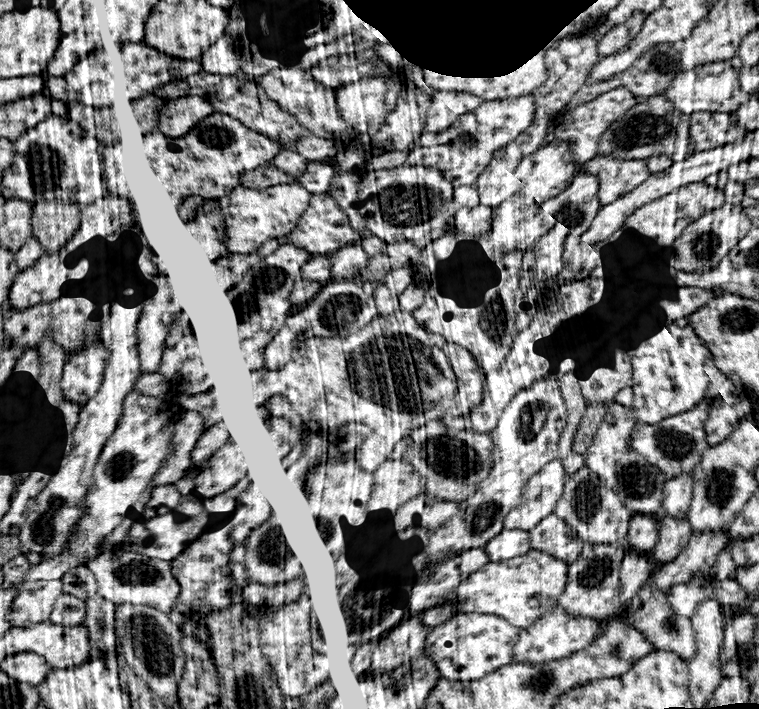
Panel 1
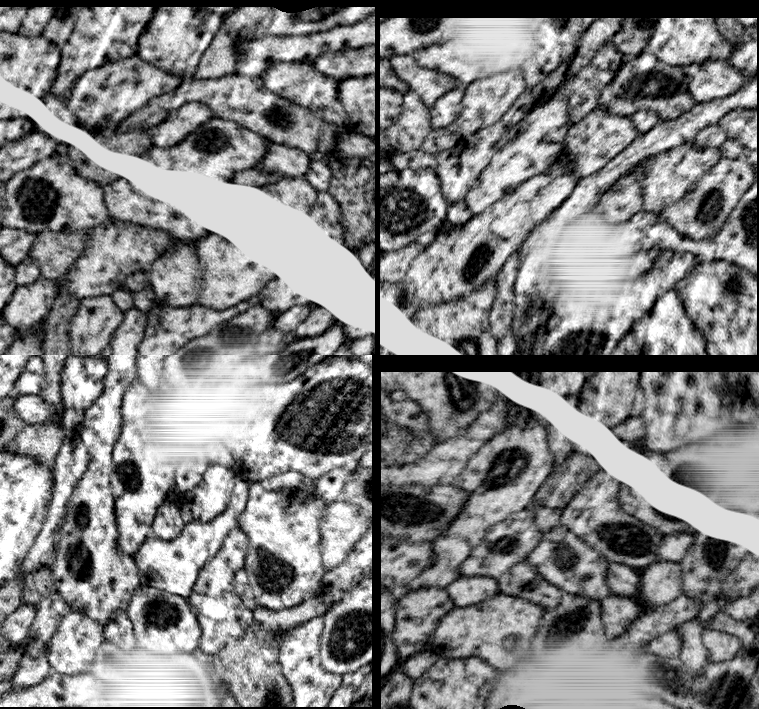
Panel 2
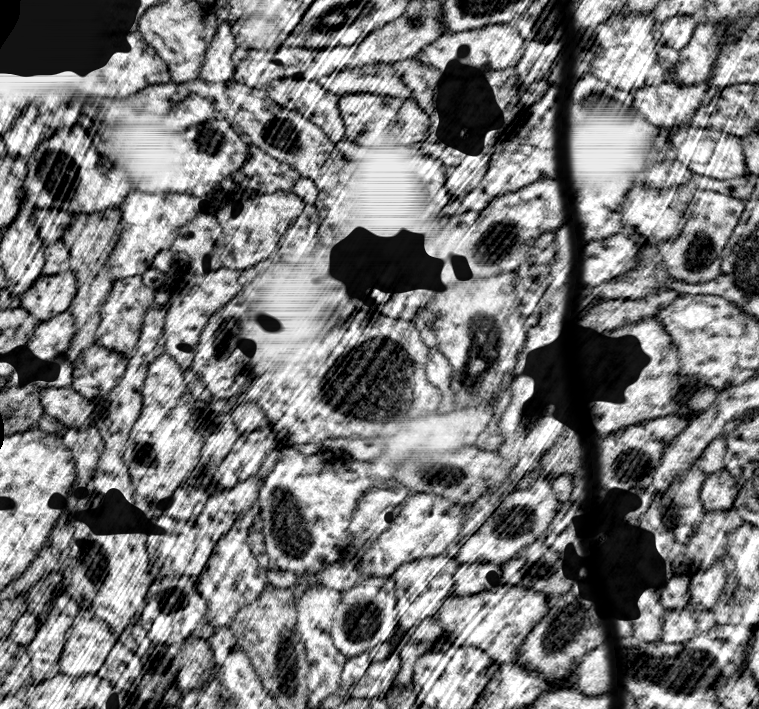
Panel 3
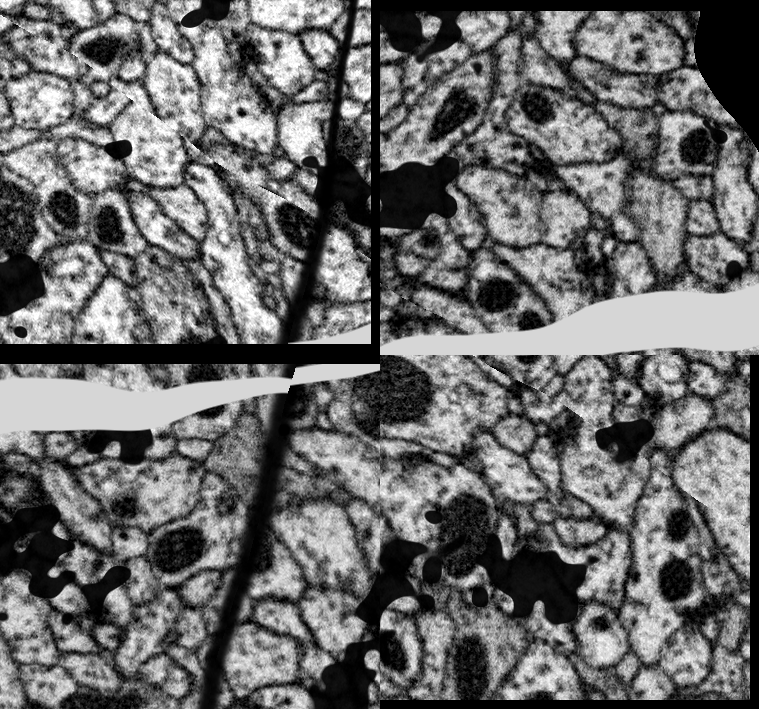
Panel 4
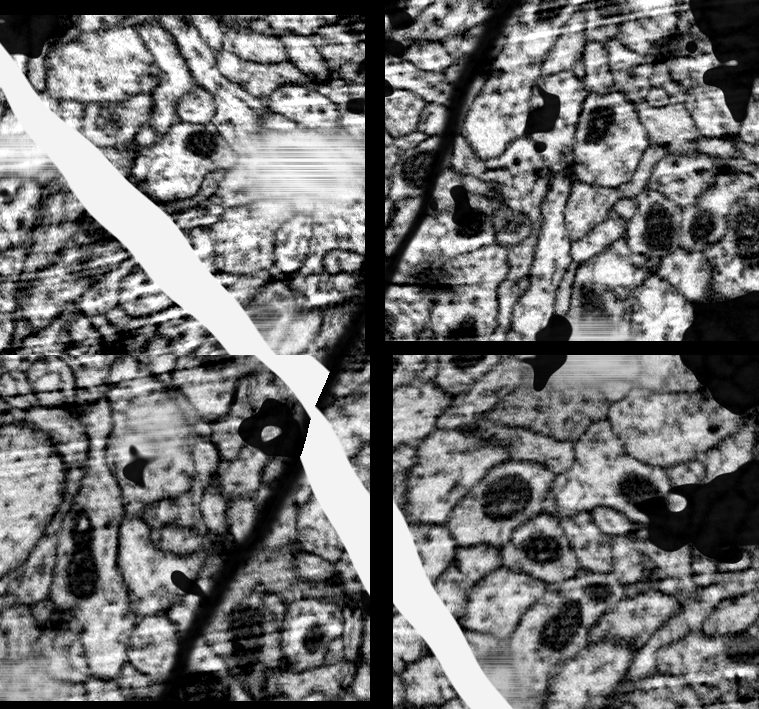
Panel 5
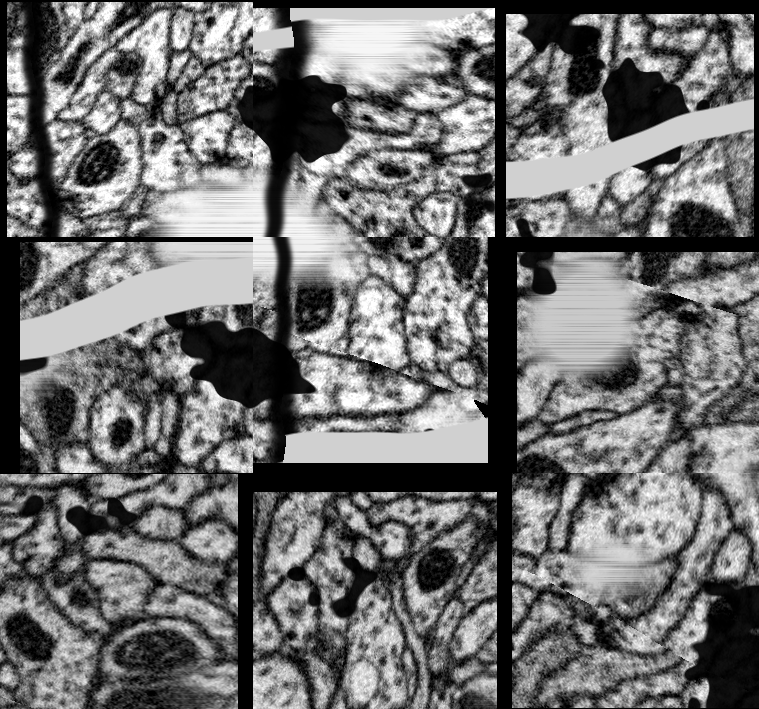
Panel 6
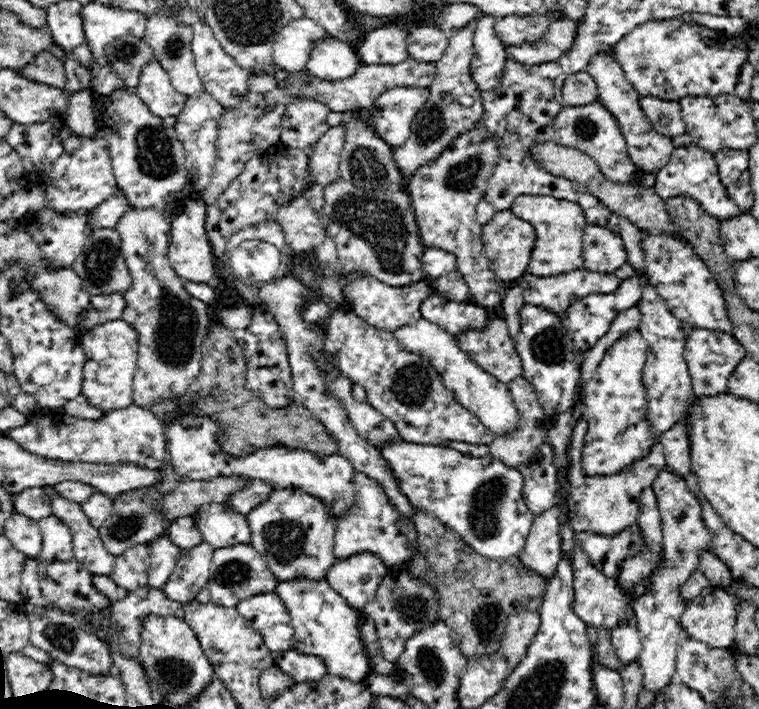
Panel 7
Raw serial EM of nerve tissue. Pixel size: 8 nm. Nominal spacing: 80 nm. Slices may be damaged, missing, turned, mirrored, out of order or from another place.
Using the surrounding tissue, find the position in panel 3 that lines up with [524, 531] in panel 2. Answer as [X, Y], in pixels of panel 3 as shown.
[544, 500]

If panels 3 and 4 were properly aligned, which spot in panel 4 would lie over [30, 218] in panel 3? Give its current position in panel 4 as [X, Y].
[723, 184]

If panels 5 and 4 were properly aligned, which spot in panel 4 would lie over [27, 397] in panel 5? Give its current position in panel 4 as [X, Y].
[701, 390]

